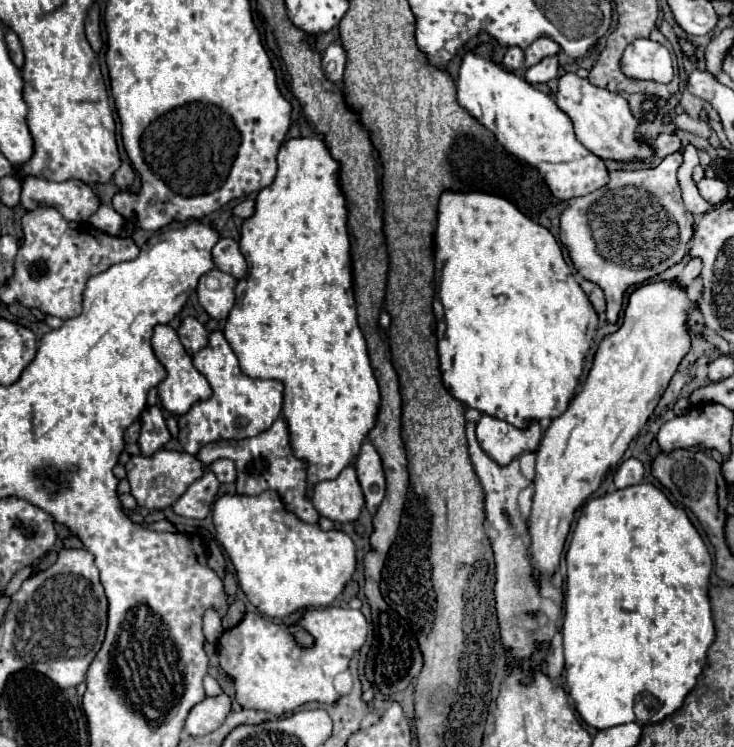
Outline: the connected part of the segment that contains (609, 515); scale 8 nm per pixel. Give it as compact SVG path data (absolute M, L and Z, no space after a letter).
M638 483L626 489L618 489L614 493L606 493L602 497L594 497L580 511L580 517L578 517L578 523L576 523L576 529L572 533L572 541L566 553L566 563L568 563L568 577L565 582L566 615L564 615L564 627L562 627L564 657L566 657L566 683L568 683L568 693L572 695L575 703L574 707L582 720L596 729L608 729L608 727L630 723L630 721L638 725L658 723L664 717L672 715L682 705L688 691L696 685L696 679L702 673L704 663L706 663L706 651L715 639L712 609L710 609L710 599L708 599L708 579L712 571L712 557L700 533L690 523L686 511L674 507L668 501L668 497L652 483Z

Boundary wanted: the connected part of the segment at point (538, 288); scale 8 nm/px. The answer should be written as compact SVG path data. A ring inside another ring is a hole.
M444 191L440 195L440 205L437 209L437 227L435 230L434 263L438 269L438 295L440 299L434 299L432 307L436 318L436 337L438 339L438 356L440 369L442 369L442 381L450 395L454 395L460 403L474 407L482 413L488 413L492 417L498 417L502 421L508 421L514 427L526 427L528 421L536 419L554 419L560 413L566 411L570 399L574 397L574 389L578 387L578 377L582 375L582 361L584 355L590 349L590 343L598 328L598 314L595 312L588 297L584 295L582 287L576 283L572 269L566 265L562 249L554 235L534 223L530 217L522 215L508 199L502 199L498 195L486 195L486 191Z

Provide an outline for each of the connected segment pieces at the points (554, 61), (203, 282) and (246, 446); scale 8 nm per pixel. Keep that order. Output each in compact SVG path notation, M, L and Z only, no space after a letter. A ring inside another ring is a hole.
M558 55L546 57L526 71L526 81L528 83L546 83L550 79L556 79L558 77L558 67L560 67Z
M212 269L200 277L196 288L197 298L212 319L228 317L236 299L234 287L236 287L236 277L220 269Z
M278 417L274 421L274 425L256 435L256 437L248 437L242 441L218 441L218 443L210 443L206 447L200 449L200 453L196 455L204 465L210 465L216 459L232 459L236 463L238 469L238 493L240 495L260 495L266 489L278 491L280 497L284 499L286 509L294 511L302 521L306 523L318 523L318 511L312 505L310 497L306 495L308 489L308 481L306 481L306 471L308 465L306 461L298 459L292 451L290 445L290 431L288 431L288 423L284 417ZM246 459L248 459L248 467L246 467Z

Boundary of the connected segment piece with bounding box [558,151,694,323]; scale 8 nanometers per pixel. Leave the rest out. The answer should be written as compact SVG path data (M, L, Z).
M670 153L656 167L638 169L638 171L610 171L610 181L606 187L568 201L560 217L560 241L566 245L576 271L602 287L606 295L606 317L610 323L616 323L618 313L622 309L622 297L630 285L640 285L642 281L660 275L670 265L678 263L688 251L688 241L694 233L694 217L684 207L682 191L676 179L676 169L682 163L682 153Z

